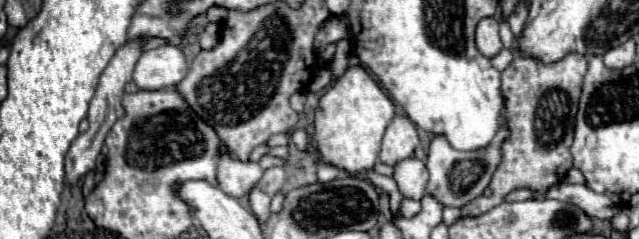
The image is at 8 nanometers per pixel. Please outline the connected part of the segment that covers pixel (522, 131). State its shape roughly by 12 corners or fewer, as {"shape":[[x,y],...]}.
{"shape":[[517,55],[501,73],[511,135],[463,217],[573,167],[587,57]]}

